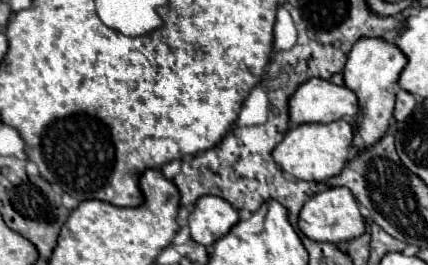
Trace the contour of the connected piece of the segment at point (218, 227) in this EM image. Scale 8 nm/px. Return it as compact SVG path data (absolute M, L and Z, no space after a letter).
M201 196L187 218L191 238L201 246L211 246L225 236L237 220L237 210L219 196Z

